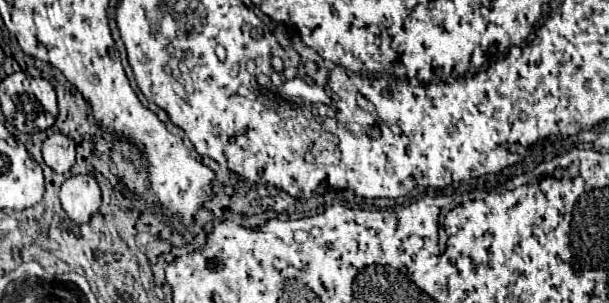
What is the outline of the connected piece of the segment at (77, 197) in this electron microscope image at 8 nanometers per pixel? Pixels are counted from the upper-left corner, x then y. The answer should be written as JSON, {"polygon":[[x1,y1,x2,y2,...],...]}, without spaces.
{"polygon":[[71,176,63,182,59,200,67,216,75,224,89,222,101,206,101,190,93,176]]}

